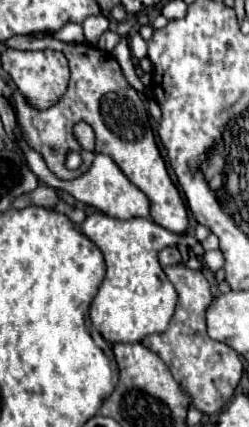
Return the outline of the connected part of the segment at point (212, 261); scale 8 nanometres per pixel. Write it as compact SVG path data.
M219 249L208 251L203 255L203 262L212 272L217 272L223 268L224 257Z

